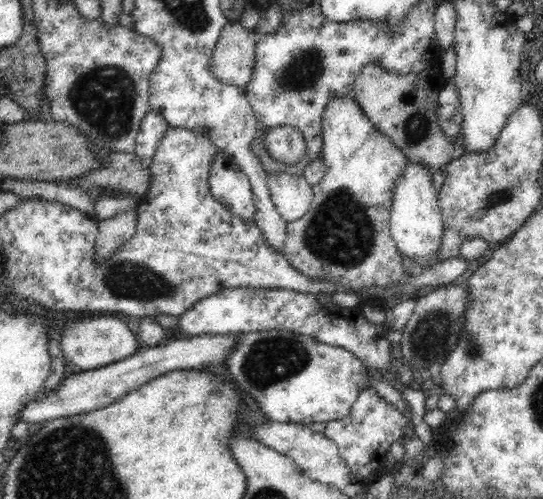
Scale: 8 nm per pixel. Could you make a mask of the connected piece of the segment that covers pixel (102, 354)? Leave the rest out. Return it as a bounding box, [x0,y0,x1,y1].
[60,317,139,370]

